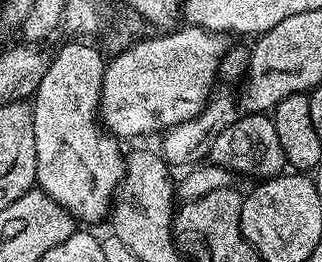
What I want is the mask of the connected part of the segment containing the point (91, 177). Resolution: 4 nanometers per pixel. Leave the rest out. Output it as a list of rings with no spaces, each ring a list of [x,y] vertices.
[[[69,42],[50,59],[47,74],[43,74],[43,82],[39,82],[37,92],[31,97],[33,121],[35,122],[35,174],[36,187],[40,188],[63,210],[72,214],[78,222],[93,224],[110,215],[113,198],[125,174],[125,156],[116,139],[105,131],[100,119],[101,83],[105,73],[106,61],[101,60],[101,52],[92,48],[89,42]]]

